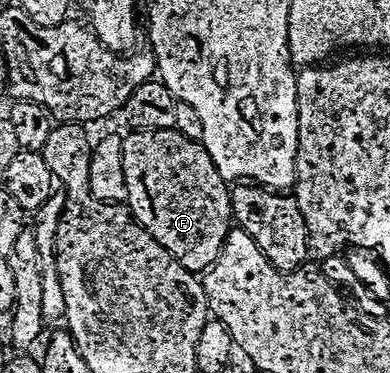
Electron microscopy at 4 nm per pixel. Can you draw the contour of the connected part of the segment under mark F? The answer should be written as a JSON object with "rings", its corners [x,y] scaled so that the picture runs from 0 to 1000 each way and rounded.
{"rings":[[[423,343],[421,349],[390,349],[387,354],[372,349],[336,351],[336,365],[321,367],[313,391],[313,410],[318,413],[318,466],[323,469],[323,534],[321,544],[341,574],[344,587],[354,592],[364,609],[379,617],[379,627],[390,627],[390,638],[400,638],[400,649],[410,649],[410,660],[421,660],[421,670],[431,670],[446,694],[467,705],[485,729],[500,735],[526,732],[531,718],[538,718],[554,702],[569,662],[579,649],[579,630],[590,625],[595,609],[595,571],[590,563],[590,504],[577,472],[564,466],[564,456],[544,434],[544,424],[533,413],[528,389],[503,378],[485,375],[469,354],[441,343]]]}

